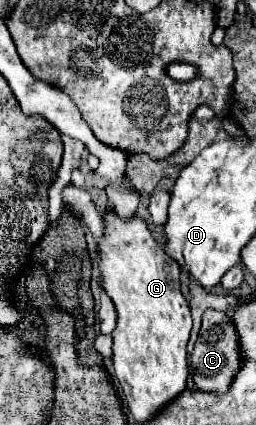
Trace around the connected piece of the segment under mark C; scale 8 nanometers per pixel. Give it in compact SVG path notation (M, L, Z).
M206 311L202 317L202 327L198 341L190 353L192 361L192 379L200 391L226 391L230 387L232 375L238 371L240 355L238 355L238 335L234 333L234 325L228 315L222 311Z

